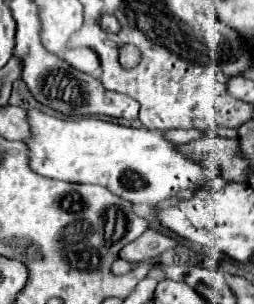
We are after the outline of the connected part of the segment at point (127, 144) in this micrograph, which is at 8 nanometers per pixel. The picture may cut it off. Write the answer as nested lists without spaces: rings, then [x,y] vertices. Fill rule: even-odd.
[[[27,110],[27,114],[33,132],[33,138],[27,142],[31,166],[37,174],[47,178],[99,184],[133,204],[157,208],[177,192],[207,186],[219,174],[217,166],[207,168],[203,162],[185,158],[185,154],[177,150],[177,144],[165,140],[161,130],[129,128],[99,118],[61,120],[39,110]]]

